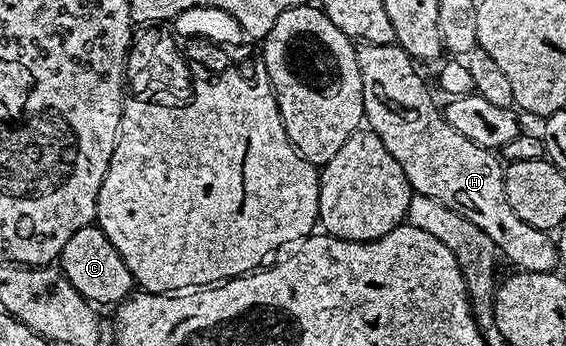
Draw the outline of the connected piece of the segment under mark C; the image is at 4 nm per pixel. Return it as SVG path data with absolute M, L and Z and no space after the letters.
M100 225L84 226L63 244L59 269L71 280L73 287L91 303L113 302L120 304L134 293L135 281L117 246L102 232Z

